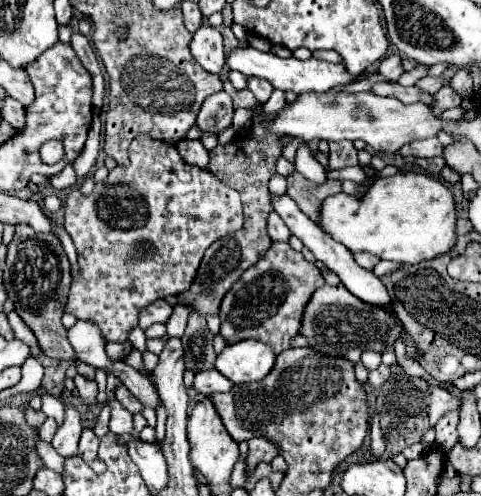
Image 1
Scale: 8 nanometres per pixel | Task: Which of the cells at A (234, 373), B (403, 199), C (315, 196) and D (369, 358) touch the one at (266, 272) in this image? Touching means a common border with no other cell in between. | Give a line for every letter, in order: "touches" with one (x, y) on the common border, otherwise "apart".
A: touches (256, 340)
B: apart
C: apart
D: apart

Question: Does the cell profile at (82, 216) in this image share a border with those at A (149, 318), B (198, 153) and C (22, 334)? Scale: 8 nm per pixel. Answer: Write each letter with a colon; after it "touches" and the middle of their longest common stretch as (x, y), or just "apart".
A: touches (145, 306)
B: touches (186, 161)
C: apart

